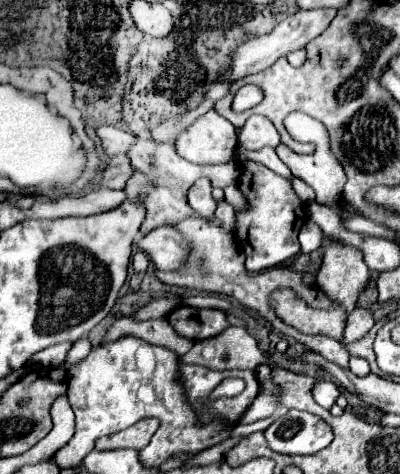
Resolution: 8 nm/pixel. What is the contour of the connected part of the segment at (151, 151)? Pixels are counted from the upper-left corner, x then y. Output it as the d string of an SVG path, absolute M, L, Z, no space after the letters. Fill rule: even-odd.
M98 126L96 136L102 142L102 150L106 156L120 156L124 154L130 160L132 176L128 178L124 192L128 198L144 198L146 204L146 220L140 228L140 232L148 232L156 226L176 224L182 218L188 218L192 214L192 208L186 202L188 188L202 176L208 176L212 180L212 186L226 188L230 184L238 182L240 166L236 162L232 164L216 164L216 166L198 166L192 162L186 162L184 158L176 156L172 144L160 144L150 138L140 138L124 130L116 130L114 126Z

